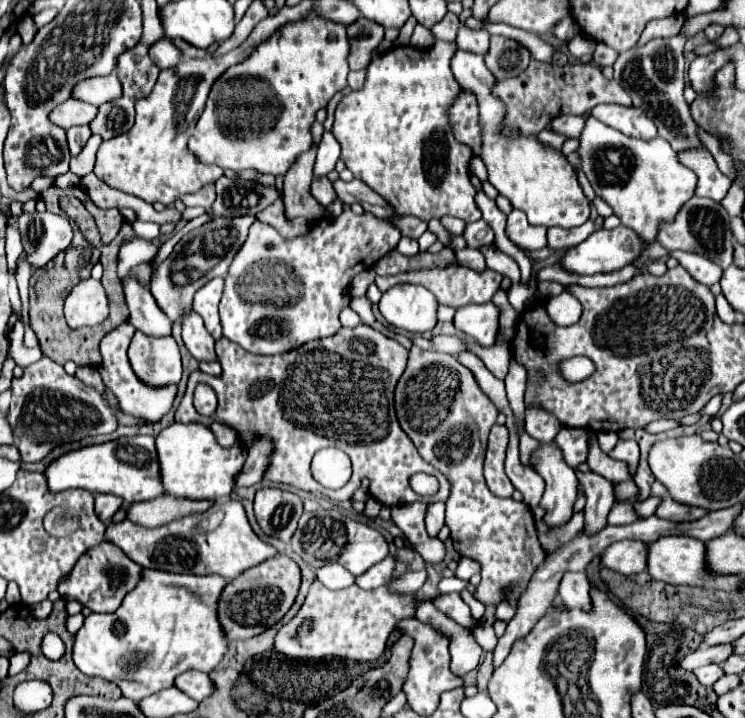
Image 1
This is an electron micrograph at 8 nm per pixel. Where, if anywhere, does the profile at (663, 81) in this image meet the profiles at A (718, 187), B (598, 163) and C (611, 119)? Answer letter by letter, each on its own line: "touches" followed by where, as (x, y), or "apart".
A: touches (689, 148)
B: touches (668, 142)
C: touches (648, 117)

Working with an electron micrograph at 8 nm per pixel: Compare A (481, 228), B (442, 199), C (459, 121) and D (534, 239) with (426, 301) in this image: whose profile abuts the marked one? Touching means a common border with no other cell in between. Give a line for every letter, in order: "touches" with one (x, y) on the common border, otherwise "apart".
A: apart
B: apart
C: apart
D: apart

